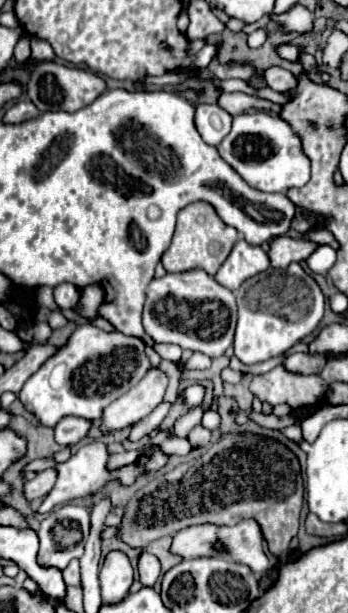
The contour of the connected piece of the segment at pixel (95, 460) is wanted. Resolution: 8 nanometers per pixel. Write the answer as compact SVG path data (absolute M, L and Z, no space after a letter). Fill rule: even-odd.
M93 441L93 443L85 443L83 447L79 447L77 453L73 453L67 461L57 463L55 461L55 471L57 471L57 483L53 487L53 491L45 497L45 501L37 501L33 503L33 509L39 513L47 513L51 511L55 505L67 503L71 499L81 499L81 497L89 497L93 493L99 493L109 481L117 481L121 485L133 485L137 481L137 477L141 473L151 473L151 471L159 471L161 467L165 467L165 463L169 461L169 457L161 451L159 445L151 445L151 449L143 451L133 463L123 465L119 469L109 469L107 467L109 461L109 451L107 445L101 441Z

